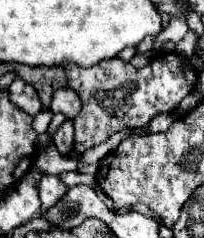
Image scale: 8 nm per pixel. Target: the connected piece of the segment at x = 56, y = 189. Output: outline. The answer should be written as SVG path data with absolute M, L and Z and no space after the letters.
M44 176L38 184L38 190L40 190L40 200L42 200L40 212L46 214L52 208L52 204L58 204L62 200L68 188L58 180L58 176Z

